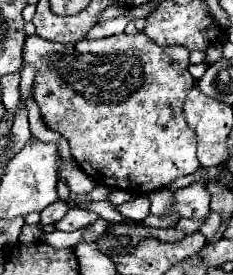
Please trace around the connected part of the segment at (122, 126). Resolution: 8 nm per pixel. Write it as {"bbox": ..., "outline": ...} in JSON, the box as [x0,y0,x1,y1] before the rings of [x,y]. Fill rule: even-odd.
{"bbox":[23,33,201,195],"outline":[[[121,33],[67,45],[31,35],[23,45],[23,65],[35,69],[33,99],[41,109],[43,123],[69,141],[79,167],[99,185],[117,187],[131,195],[147,195],[169,187],[175,179],[191,175],[201,167],[195,155],[195,133],[183,117],[185,95],[195,83],[187,71],[189,51],[185,47],[159,47],[145,33]]]}

